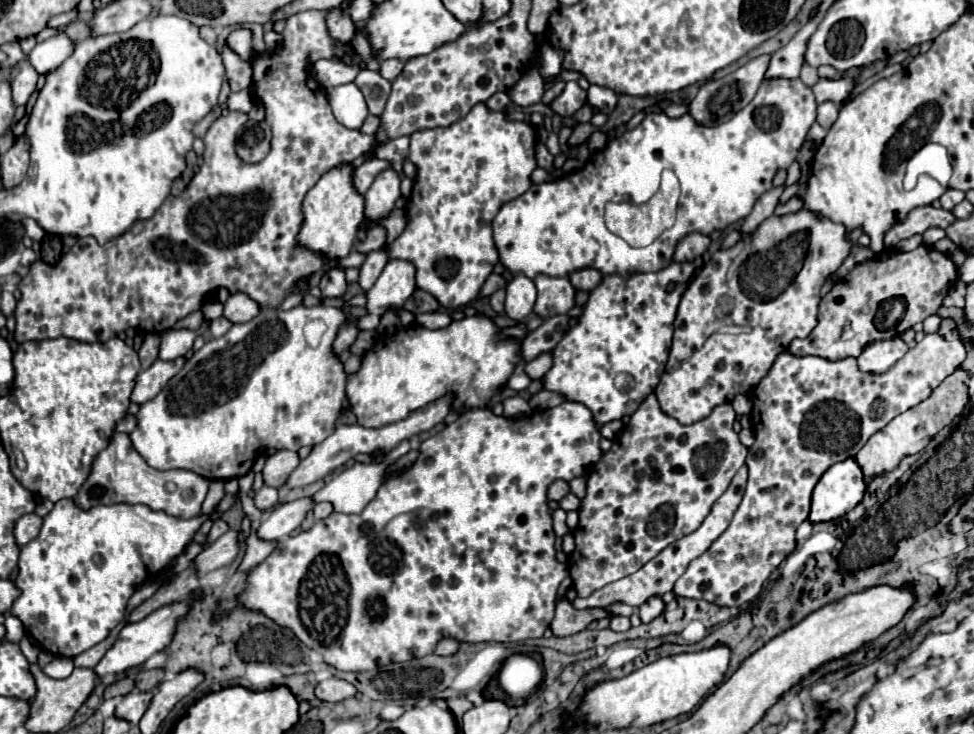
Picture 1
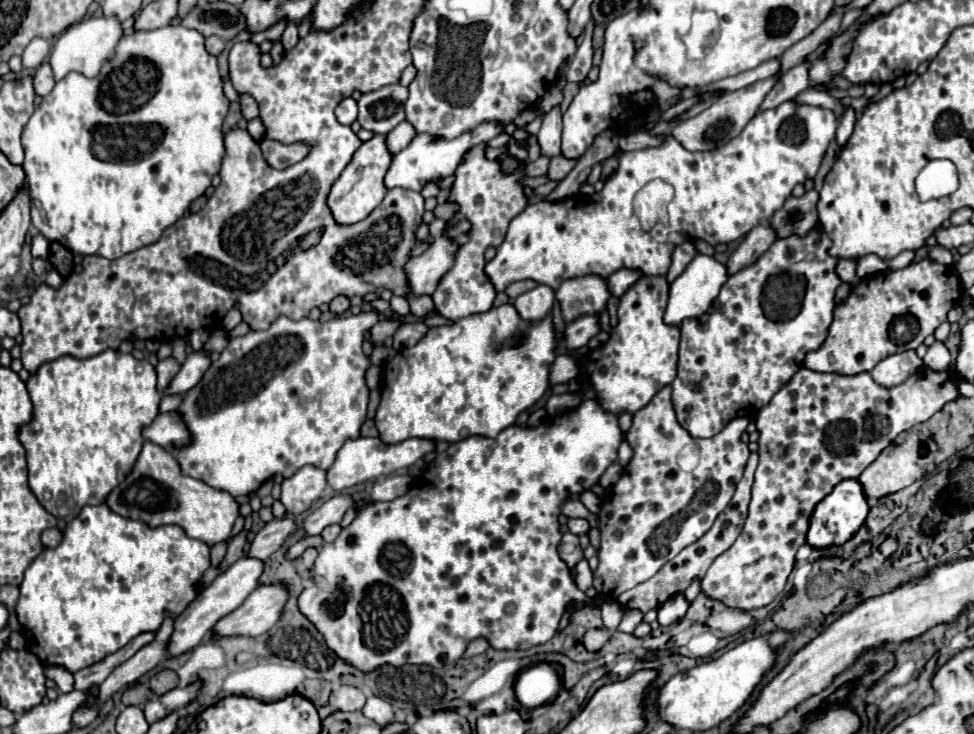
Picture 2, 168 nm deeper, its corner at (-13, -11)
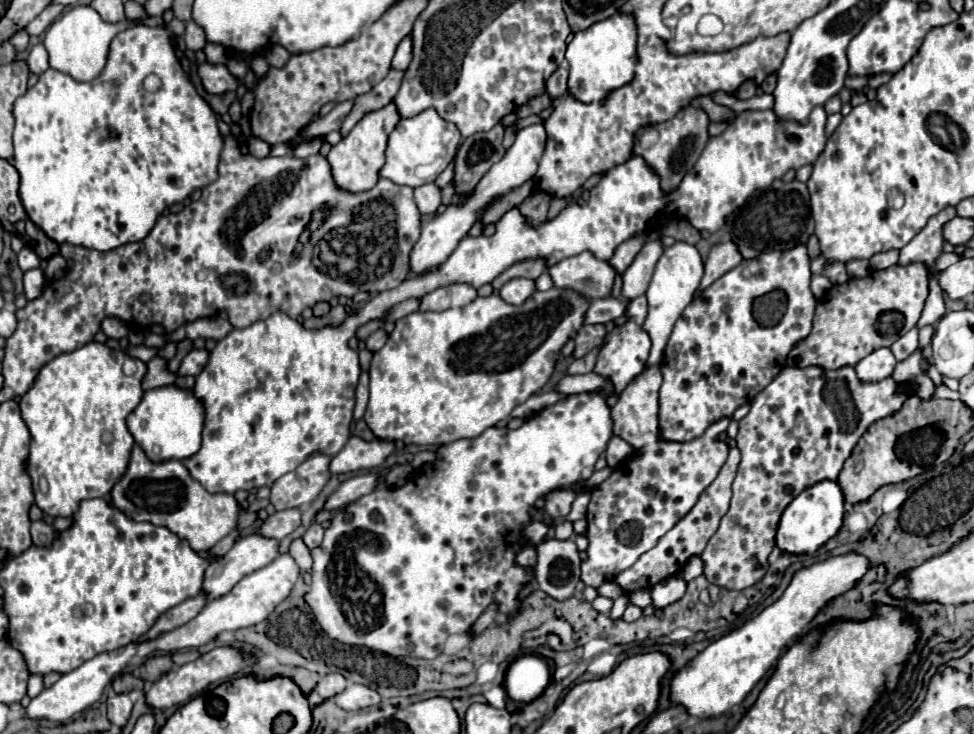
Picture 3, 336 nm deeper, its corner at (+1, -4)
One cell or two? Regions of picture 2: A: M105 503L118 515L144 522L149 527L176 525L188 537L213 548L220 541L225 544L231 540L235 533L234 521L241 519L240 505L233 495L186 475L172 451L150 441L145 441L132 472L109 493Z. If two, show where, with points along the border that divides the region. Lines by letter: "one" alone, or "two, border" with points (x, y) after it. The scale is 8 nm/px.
A: one

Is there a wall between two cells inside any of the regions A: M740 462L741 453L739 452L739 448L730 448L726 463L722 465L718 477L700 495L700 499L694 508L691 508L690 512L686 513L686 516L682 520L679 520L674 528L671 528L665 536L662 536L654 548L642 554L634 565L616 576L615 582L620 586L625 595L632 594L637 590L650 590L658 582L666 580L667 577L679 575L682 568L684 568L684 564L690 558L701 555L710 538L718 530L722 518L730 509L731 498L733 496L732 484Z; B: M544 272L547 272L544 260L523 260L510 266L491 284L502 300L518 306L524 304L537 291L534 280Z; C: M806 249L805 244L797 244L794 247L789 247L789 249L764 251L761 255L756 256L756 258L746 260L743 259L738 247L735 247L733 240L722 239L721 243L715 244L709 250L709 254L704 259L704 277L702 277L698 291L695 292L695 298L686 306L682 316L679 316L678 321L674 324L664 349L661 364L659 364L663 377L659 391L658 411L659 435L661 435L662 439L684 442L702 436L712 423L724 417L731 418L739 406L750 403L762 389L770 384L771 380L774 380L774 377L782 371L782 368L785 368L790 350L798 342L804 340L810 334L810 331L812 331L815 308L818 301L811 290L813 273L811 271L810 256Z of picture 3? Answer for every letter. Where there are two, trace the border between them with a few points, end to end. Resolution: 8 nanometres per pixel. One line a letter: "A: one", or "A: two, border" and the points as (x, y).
A: one
B: two, border (533, 280), (526, 277), (514, 277), (497, 291)
C: two, border (743, 259), (732, 269), (720, 275), (699, 294), (695, 295)

